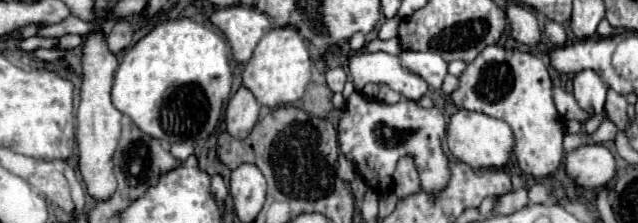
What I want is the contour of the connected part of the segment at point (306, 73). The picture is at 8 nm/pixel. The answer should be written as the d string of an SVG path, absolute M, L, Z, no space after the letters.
M273 28L257 44L243 70L243 86L253 92L259 104L275 108L297 102L311 80L311 58L305 40L295 28Z

